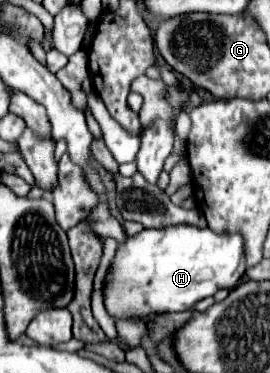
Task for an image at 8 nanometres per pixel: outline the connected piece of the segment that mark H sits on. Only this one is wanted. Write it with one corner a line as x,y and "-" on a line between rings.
181,224
161,230
143,230
137,236
127,238
127,244
119,244
113,264
115,272
105,276
105,306
109,316
147,316
147,312
183,312
221,288
235,288
239,278
245,274
245,252
241,248
239,232
217,234
209,228

